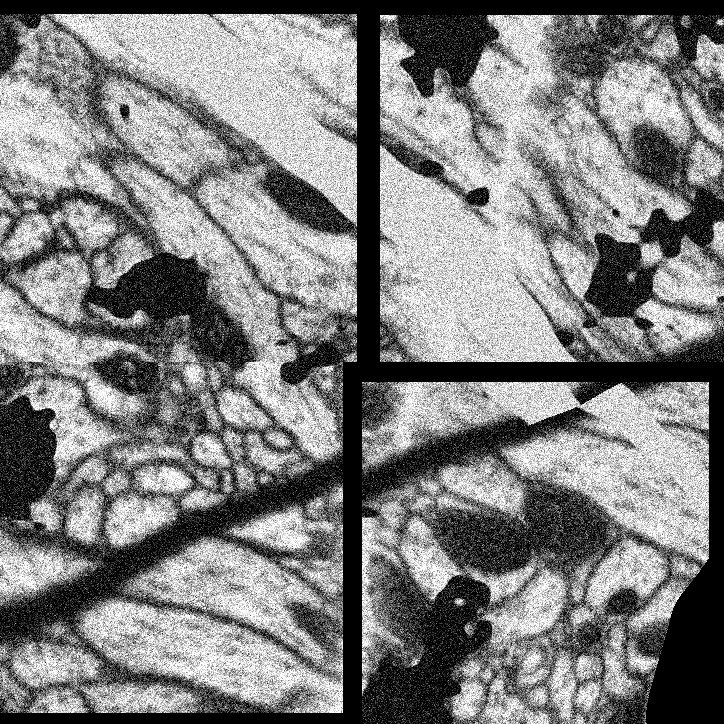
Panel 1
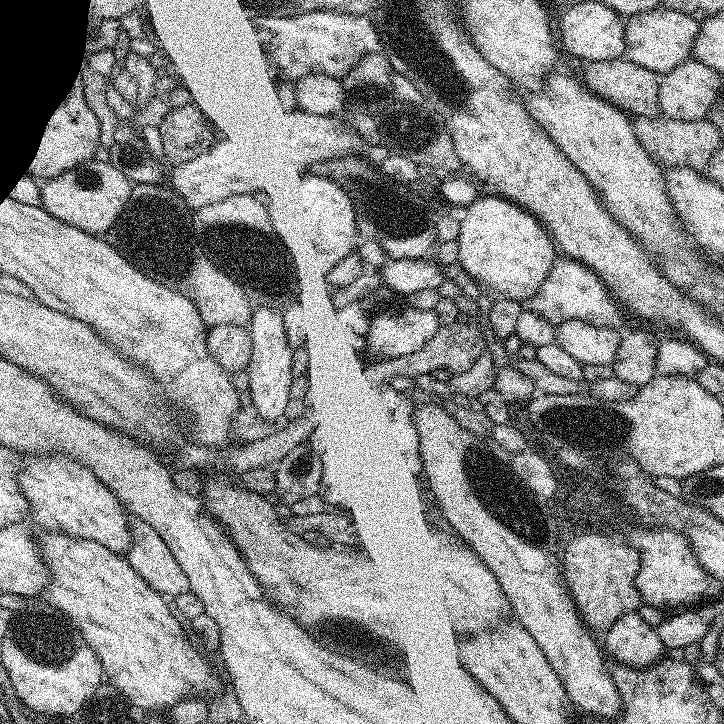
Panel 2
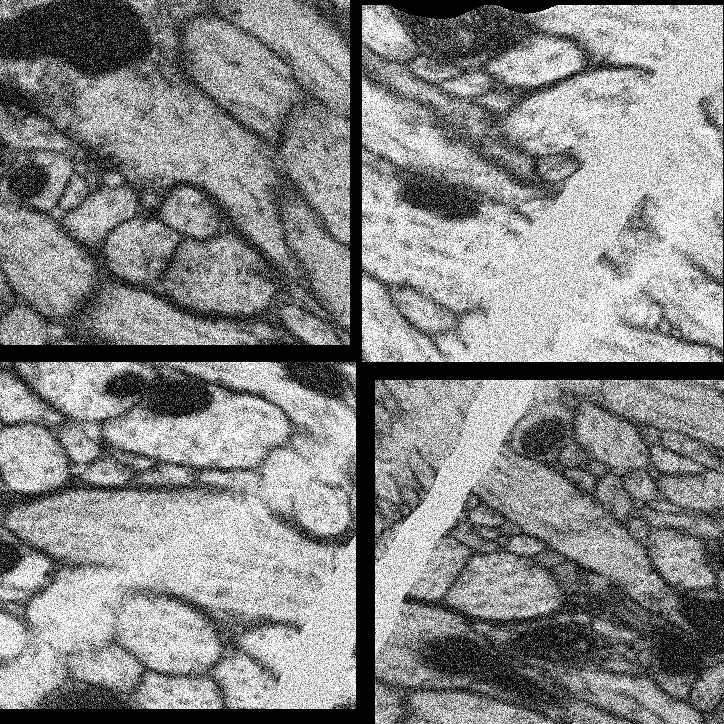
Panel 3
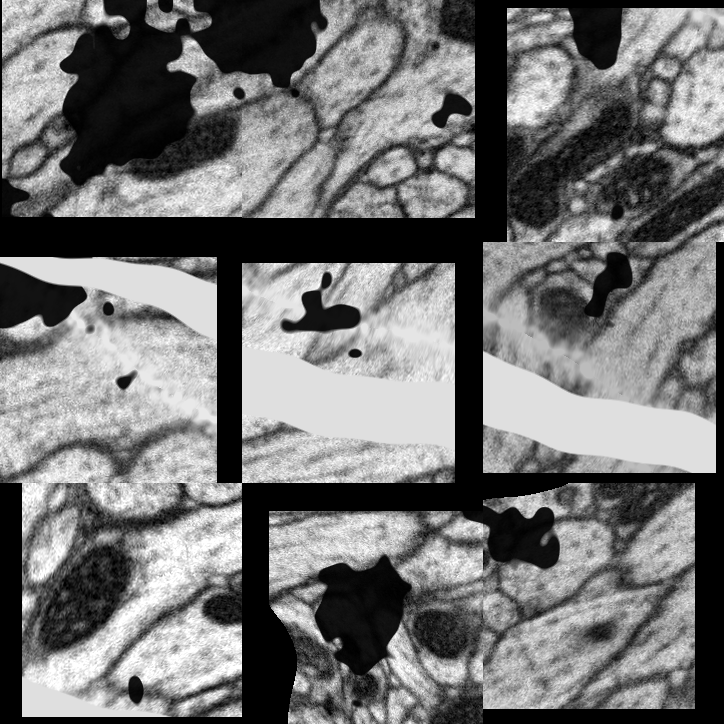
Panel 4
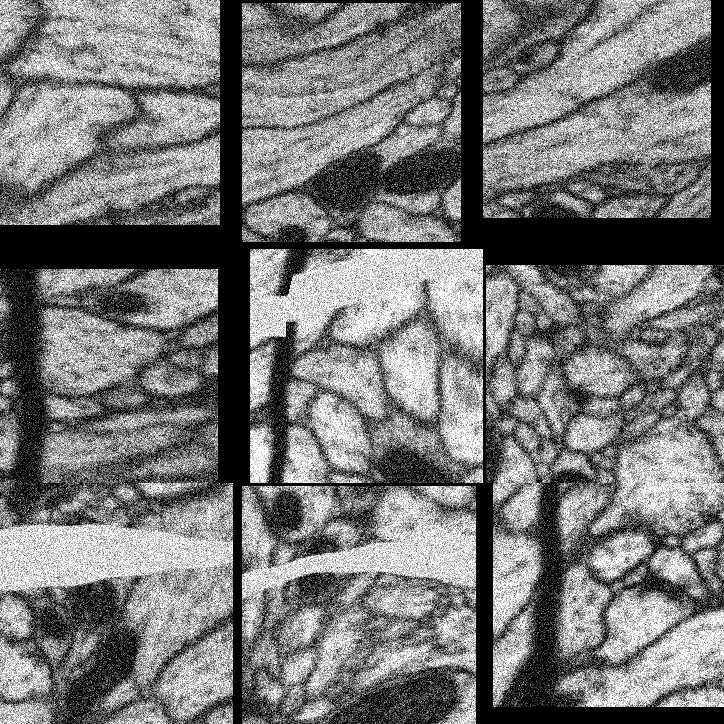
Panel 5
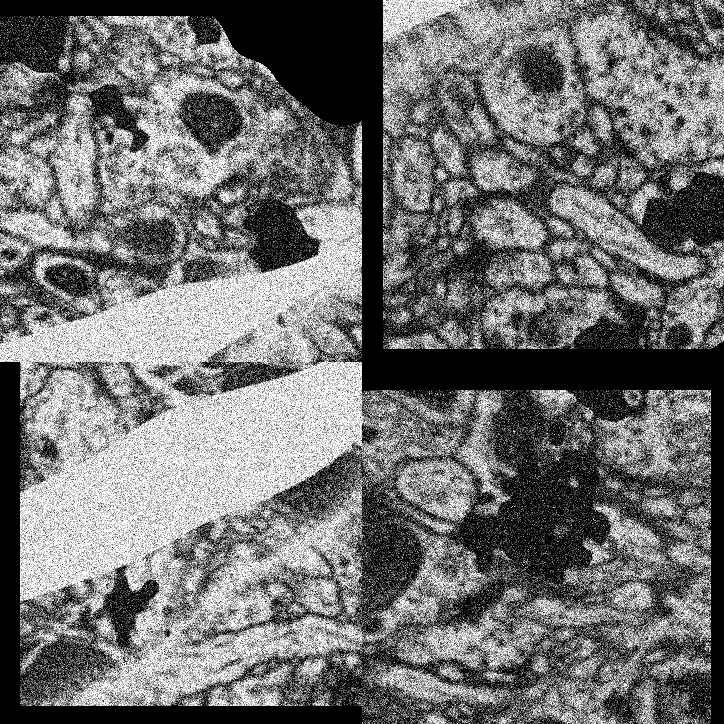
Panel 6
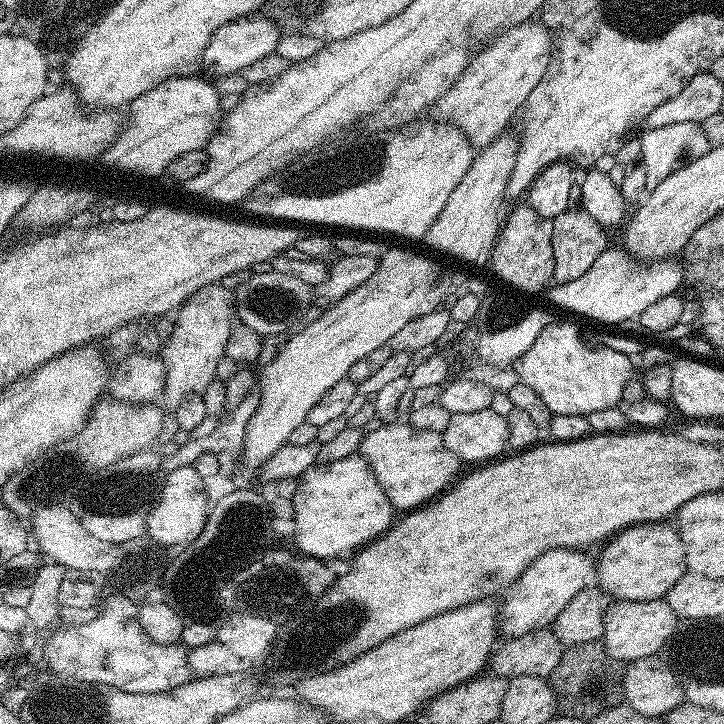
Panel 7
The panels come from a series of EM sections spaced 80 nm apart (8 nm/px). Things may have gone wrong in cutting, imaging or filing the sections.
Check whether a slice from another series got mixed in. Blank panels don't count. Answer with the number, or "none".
6

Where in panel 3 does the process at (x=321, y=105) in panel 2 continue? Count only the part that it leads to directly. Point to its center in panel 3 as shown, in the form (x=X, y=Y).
(x=707, y=691)

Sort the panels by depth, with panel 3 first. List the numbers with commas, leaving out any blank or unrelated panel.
3, 4, 7, 1, 5, 2

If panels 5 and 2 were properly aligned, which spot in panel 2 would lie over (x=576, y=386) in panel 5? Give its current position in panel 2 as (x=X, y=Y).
(x=393, y=319)

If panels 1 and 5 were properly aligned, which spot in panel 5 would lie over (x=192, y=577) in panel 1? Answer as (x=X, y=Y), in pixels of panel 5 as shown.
(x=210, y=582)

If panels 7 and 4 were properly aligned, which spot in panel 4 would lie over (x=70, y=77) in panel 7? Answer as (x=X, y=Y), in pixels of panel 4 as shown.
(x=641, y=548)

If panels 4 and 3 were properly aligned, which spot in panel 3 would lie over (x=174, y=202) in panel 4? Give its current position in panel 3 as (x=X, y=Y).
(x=442, y=244)

